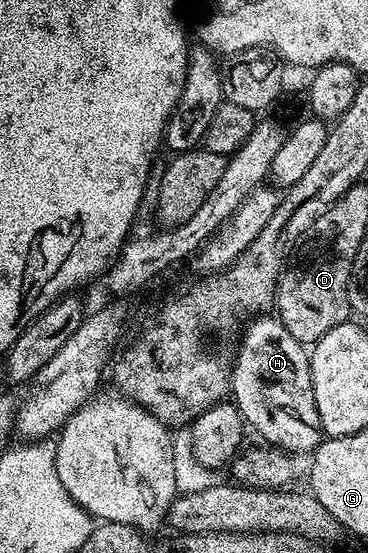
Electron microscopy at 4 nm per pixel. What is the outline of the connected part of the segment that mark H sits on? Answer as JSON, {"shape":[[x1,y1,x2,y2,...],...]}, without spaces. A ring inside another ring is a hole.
{"shape":[[261,315,256,319,248,322,249,330,245,333,245,342,241,345,241,350,236,350,235,364,233,367,233,376,231,378,231,397,238,409,241,411,241,416,245,419,245,424,250,430,253,429,262,437,264,444,269,447,276,447,290,455,296,453,305,453,305,455,312,454,313,450,321,444,323,434,321,431,321,424,319,423,319,413,315,407,315,399,313,398,313,388,311,387,311,373,309,371,309,353,306,346,300,345,293,336,286,329,281,326,280,320,273,315]]}

